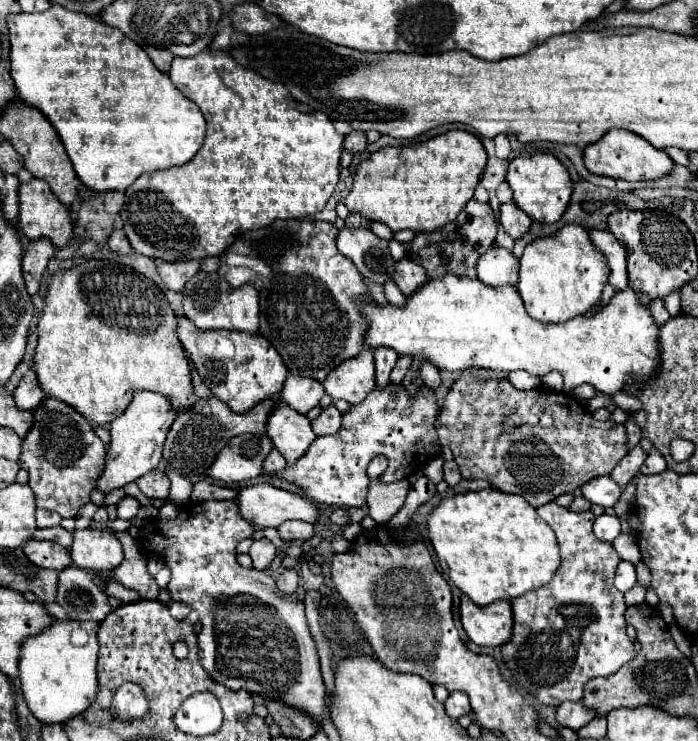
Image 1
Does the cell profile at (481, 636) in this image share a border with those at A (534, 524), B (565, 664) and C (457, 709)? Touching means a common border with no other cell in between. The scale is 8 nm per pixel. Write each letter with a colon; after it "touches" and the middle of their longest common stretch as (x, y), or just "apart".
A: touches (484, 605)
B: touches (512, 624)
C: apart

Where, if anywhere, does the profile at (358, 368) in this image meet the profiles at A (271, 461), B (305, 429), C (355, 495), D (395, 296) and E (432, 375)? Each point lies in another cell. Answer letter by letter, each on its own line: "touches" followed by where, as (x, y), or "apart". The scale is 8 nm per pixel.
A: apart
B: apart
C: touches (364, 398)
D: apart
E: apart

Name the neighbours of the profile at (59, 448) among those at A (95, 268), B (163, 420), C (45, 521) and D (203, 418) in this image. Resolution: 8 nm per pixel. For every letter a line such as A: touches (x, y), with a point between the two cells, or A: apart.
A: touches (72, 407)
B: touches (103, 467)
C: touches (50, 511)
D: apart

